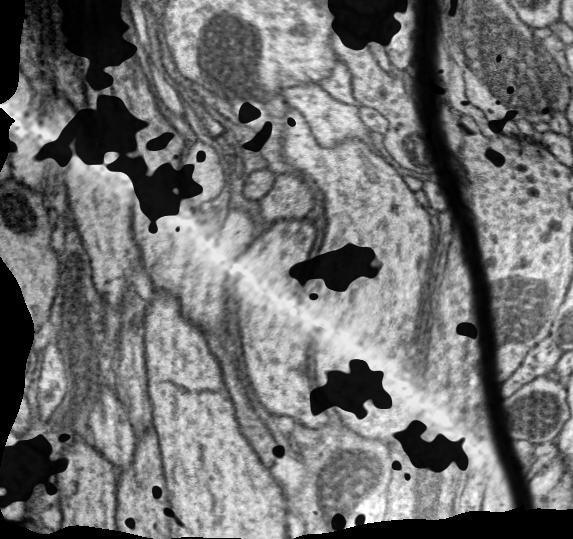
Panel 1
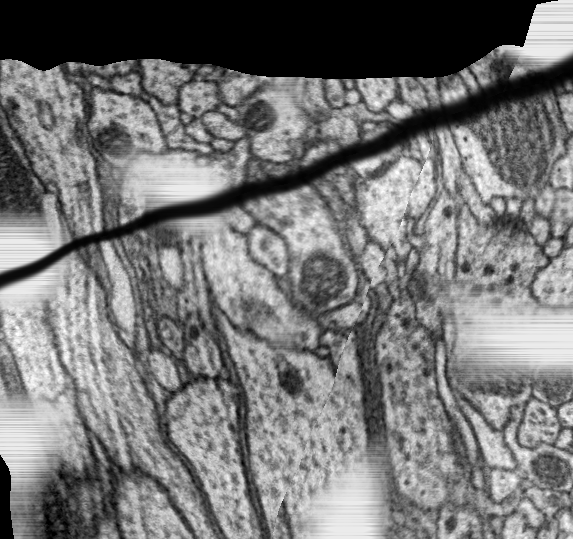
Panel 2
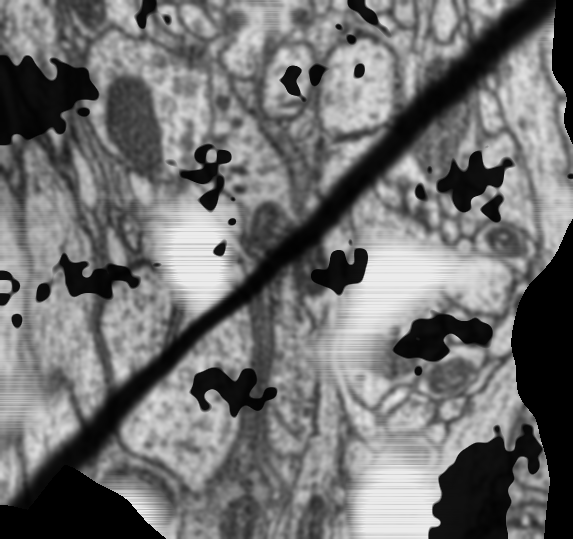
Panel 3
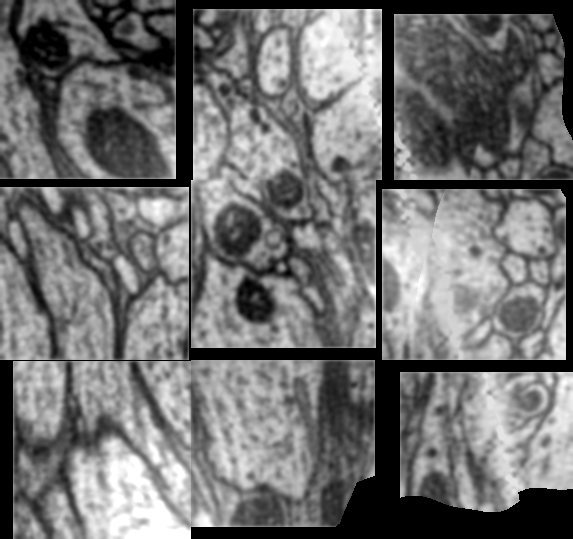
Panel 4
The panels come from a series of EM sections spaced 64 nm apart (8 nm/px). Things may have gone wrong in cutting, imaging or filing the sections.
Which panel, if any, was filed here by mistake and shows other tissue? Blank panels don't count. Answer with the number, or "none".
none

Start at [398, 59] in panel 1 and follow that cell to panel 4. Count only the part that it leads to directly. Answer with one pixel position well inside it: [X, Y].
[274, 63]

